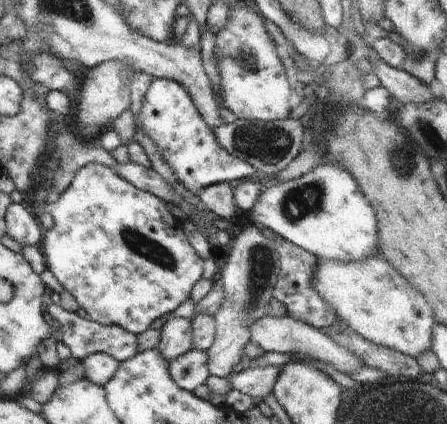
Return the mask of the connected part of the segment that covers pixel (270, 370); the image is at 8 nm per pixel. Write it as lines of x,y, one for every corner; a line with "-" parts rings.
278,366
247,367
240,372
235,372
229,378
231,380
229,384
232,389
239,390
239,392
251,396
256,402
260,402
273,390
279,372
280,367

